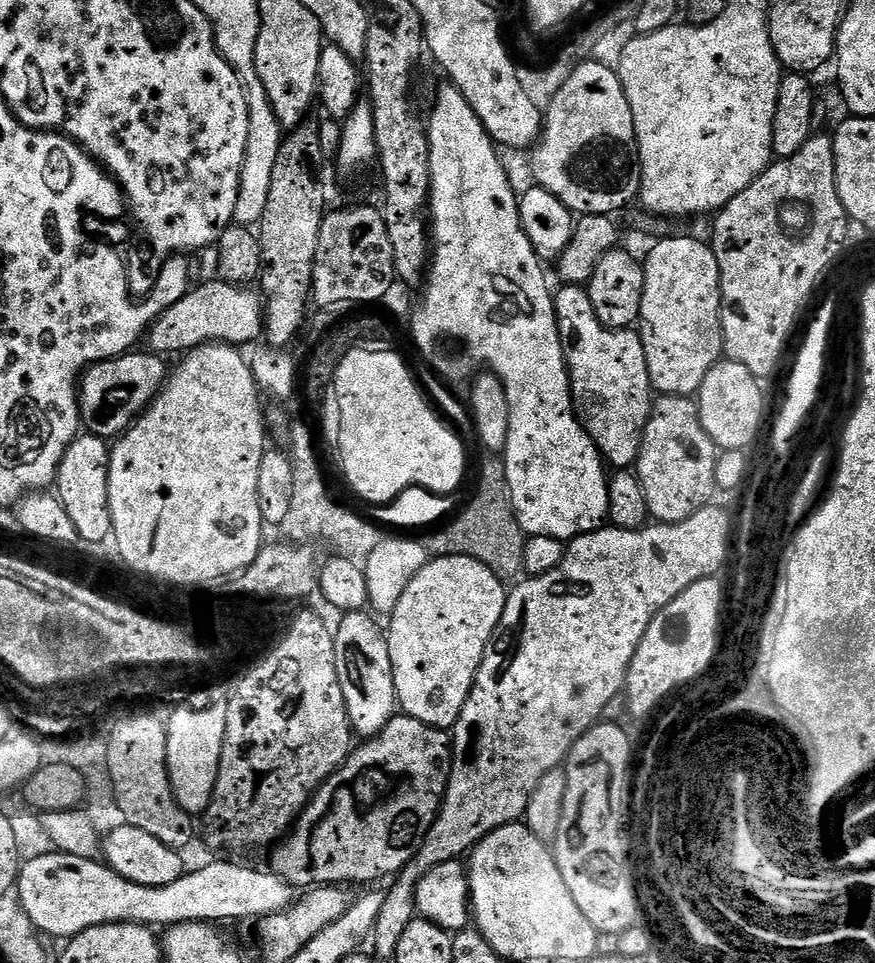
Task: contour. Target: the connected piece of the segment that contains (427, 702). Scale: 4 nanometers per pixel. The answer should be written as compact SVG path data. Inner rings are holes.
M437 556L429 559L428 563L420 567L418 573L418 586L420 584L420 596L405 595L398 599L397 608L390 615L392 621L392 632L387 633L388 648L392 652L392 669L396 678L396 695L398 704L407 715L418 718L435 728L452 730L456 727L456 719L468 701L469 696L473 695L474 688L472 683L476 680L476 675L480 672L480 663L484 660L484 655L488 652L488 643L492 640L492 635L496 632L496 627L504 620L504 611L508 608L508 592L504 589L505 581L501 575L491 568L490 564L466 556Z

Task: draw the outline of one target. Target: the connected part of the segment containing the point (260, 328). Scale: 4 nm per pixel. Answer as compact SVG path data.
M219 278L213 280L213 284L197 283L180 302L176 302L152 323L146 333L146 344L151 351L157 354L184 354L202 344L225 342L233 346L245 346L251 340L261 339L265 331L266 312L261 305L260 308L256 305L252 290Z

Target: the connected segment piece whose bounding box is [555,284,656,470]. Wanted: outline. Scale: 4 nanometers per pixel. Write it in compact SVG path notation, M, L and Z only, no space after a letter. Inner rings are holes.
M566 284L561 288L555 295L556 314L567 335L574 340L574 348L571 347L568 357L573 373L577 377L580 375L584 382L586 427L604 458L617 469L627 469L639 459L656 401L645 337L638 334L637 325L606 327L598 318L593 300L583 285Z

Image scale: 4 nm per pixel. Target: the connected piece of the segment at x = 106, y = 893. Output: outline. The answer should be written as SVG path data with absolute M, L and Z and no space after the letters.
M51 850L36 856L33 860L25 859L20 866L20 874L16 877L15 886L21 896L21 906L29 916L29 922L37 933L45 932L48 936L64 936L71 938L91 928L103 924L142 924L145 926L171 926L173 924L189 924L190 922L224 922L220 920L250 920L269 916L270 913L281 912L290 907L297 899L298 892L293 881L283 880L271 870L259 872L256 868L247 868L244 864L235 864L232 860L212 860L201 868L185 871L178 882L170 882L170 886L142 886L138 882L130 882L122 878L107 863L90 857L75 857L74 854Z

